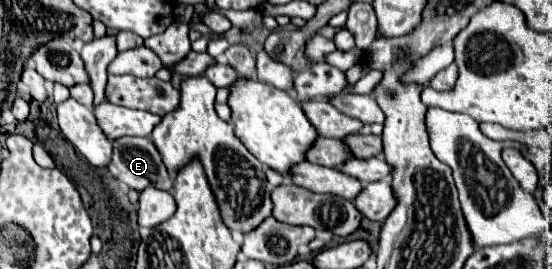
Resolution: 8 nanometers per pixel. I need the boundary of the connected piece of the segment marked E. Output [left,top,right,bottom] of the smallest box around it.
[110,138,172,192]

